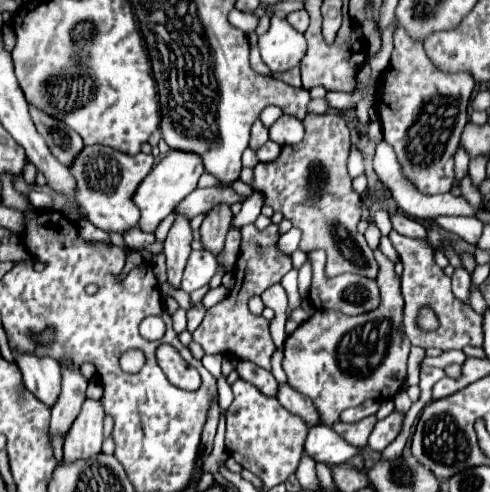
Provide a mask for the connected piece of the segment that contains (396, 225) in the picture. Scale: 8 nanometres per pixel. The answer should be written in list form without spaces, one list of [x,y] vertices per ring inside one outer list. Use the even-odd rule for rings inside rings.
[[[394,214],[394,216],[390,216],[390,220],[392,220],[392,228],[398,234],[412,236],[412,238],[426,238],[426,228],[420,222],[416,222],[414,218],[404,216],[404,214]]]

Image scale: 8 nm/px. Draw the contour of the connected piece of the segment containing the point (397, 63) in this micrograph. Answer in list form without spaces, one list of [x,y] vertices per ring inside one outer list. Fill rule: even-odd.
[[[396,28],[394,32],[394,52],[390,58],[390,64],[384,72],[384,78],[378,88],[376,98],[376,110],[380,114],[384,140],[394,148],[396,158],[400,160],[400,168],[404,168],[404,176],[412,180],[418,192],[424,192],[428,196],[448,192],[454,180],[454,152],[460,144],[460,134],[468,122],[468,100],[474,90],[474,80],[470,72],[442,72],[432,64],[432,60],[426,56],[422,44],[416,44],[410,40],[410,36]]]

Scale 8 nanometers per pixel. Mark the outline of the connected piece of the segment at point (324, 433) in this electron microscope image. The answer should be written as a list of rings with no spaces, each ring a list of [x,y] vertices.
[[[316,424],[316,428],[308,428],[304,452],[308,452],[308,456],[312,456],[316,462],[340,464],[356,456],[360,450],[346,444],[330,426]]]

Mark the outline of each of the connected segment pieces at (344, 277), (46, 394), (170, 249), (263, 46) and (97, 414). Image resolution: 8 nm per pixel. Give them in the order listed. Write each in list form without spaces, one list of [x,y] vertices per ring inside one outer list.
[[[312,250],[308,254],[308,260],[312,264],[310,302],[314,308],[330,308],[330,310],[340,310],[342,314],[348,314],[348,316],[358,316],[358,314],[374,310],[380,304],[380,290],[372,278],[358,276],[358,274],[340,274],[334,278],[326,276],[326,272],[324,272],[324,260],[326,260],[324,250]]]
[[[20,354],[16,356],[16,364],[22,370],[24,376],[24,386],[38,398],[42,400],[48,408],[52,408],[52,404],[56,404],[56,396],[60,396],[60,366],[56,360],[52,358],[36,358],[36,356],[28,356],[28,354]]]
[[[176,216],[176,222],[172,224],[168,238],[164,242],[164,254],[166,254],[166,266],[168,266],[168,284],[172,288],[180,288],[180,278],[182,270],[186,266],[186,260],[192,252],[190,248],[192,242],[192,230],[190,224],[184,216]]]
[[[272,16],[270,30],[258,38],[262,60],[272,72],[288,72],[300,64],[306,54],[306,40],[286,18]]]
[[[86,400],[66,436],[62,462],[74,464],[76,460],[88,460],[96,456],[102,448],[102,422],[102,404],[98,400]]]

